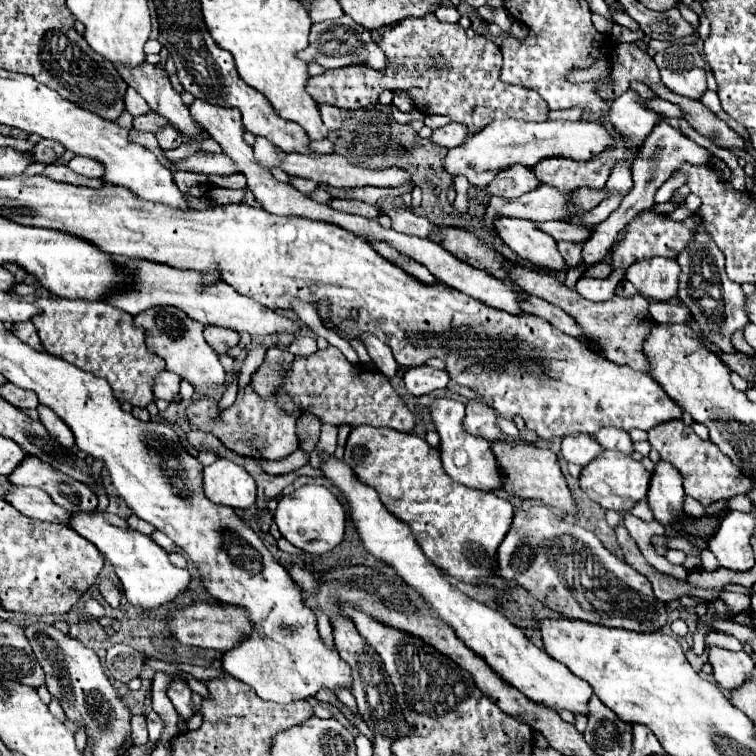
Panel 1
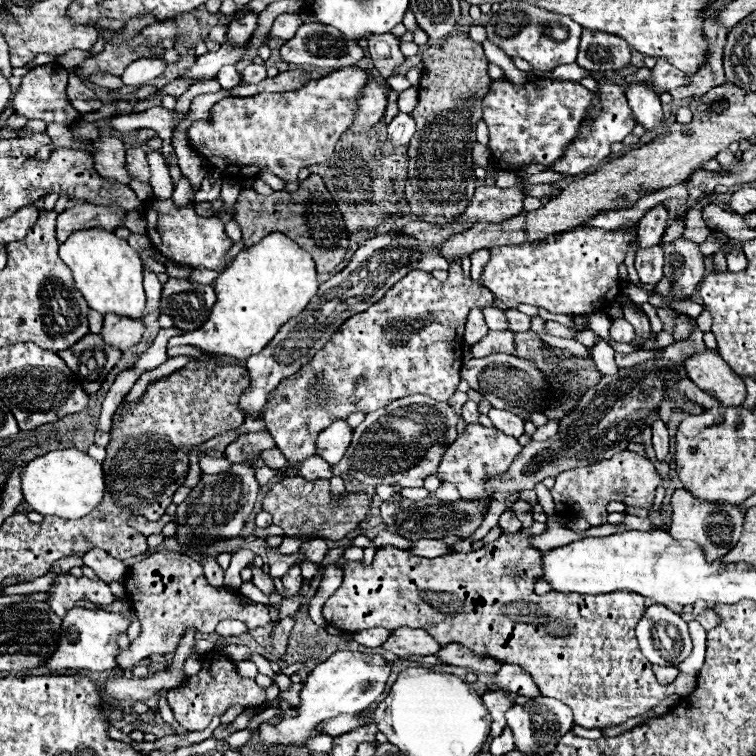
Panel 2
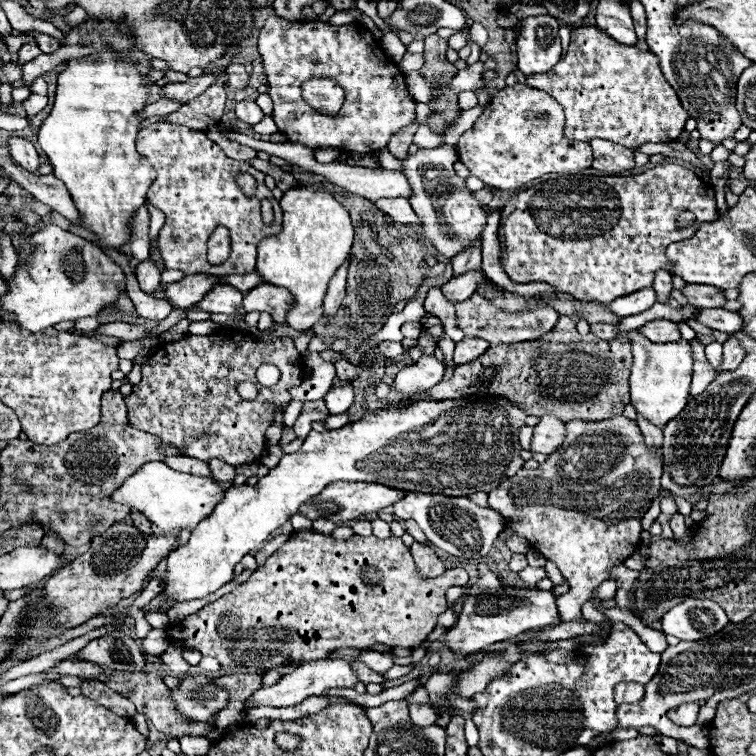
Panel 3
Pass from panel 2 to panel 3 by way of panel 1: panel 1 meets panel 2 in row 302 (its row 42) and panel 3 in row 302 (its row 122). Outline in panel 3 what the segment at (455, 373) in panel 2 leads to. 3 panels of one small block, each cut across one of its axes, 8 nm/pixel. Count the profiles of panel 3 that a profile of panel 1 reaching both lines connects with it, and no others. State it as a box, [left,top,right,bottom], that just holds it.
[456,294,560,346]

